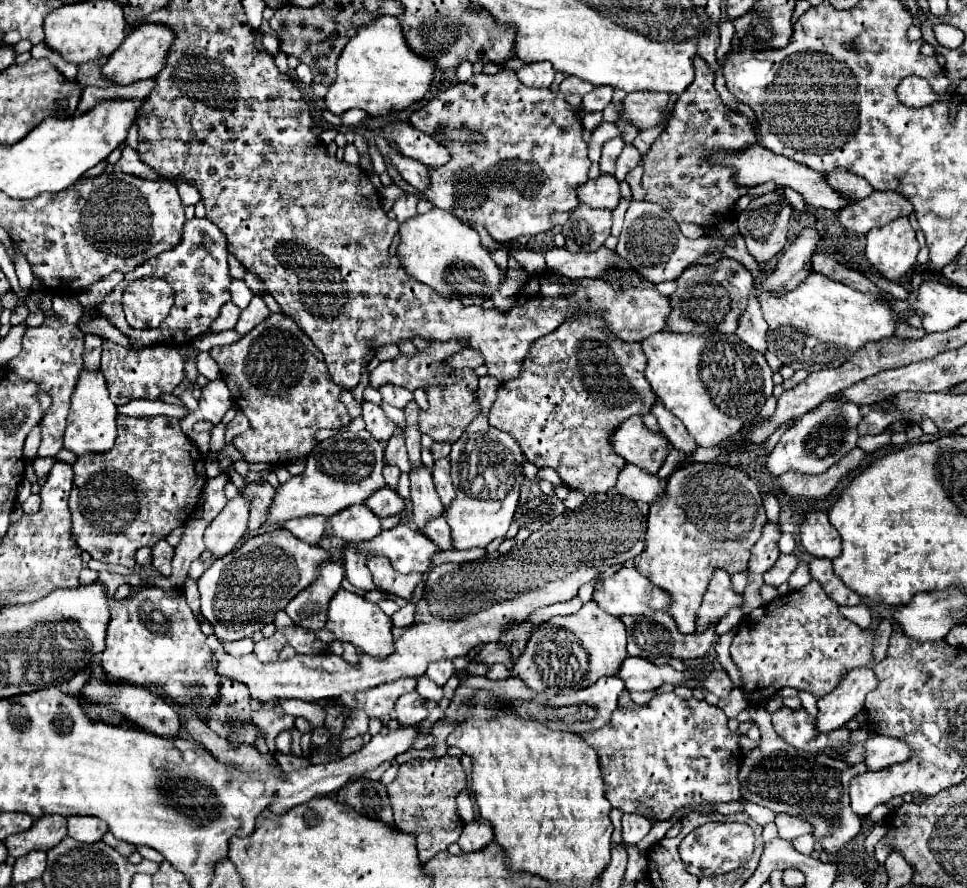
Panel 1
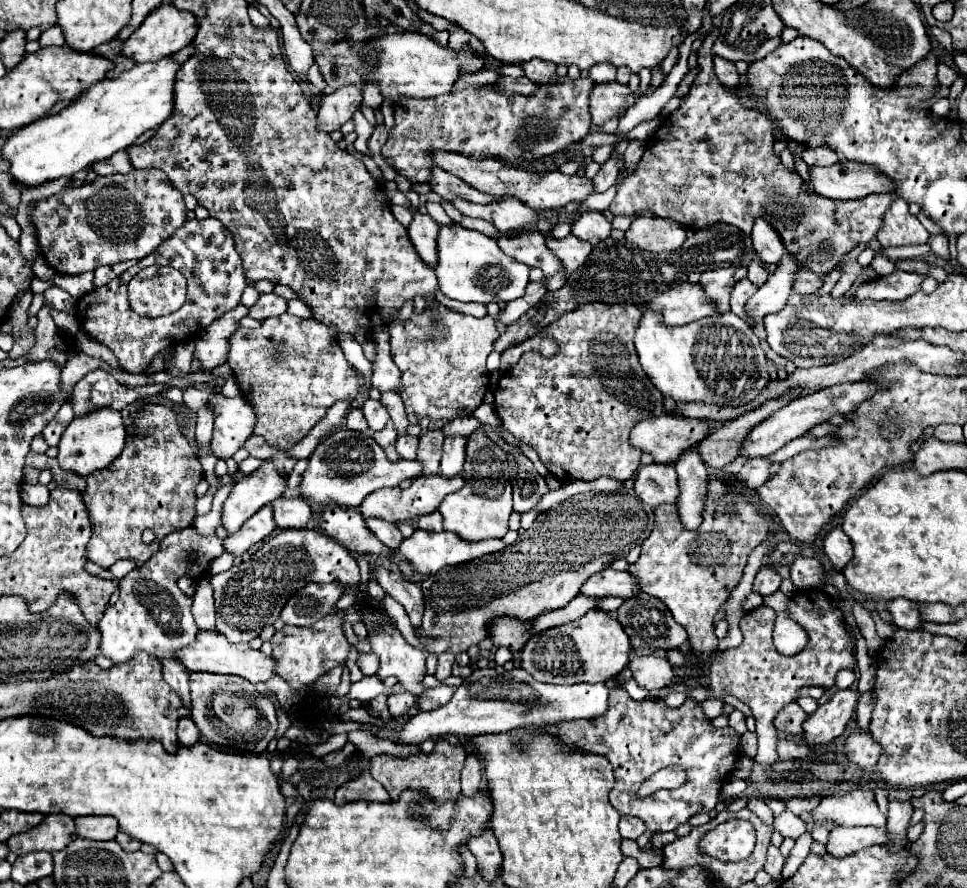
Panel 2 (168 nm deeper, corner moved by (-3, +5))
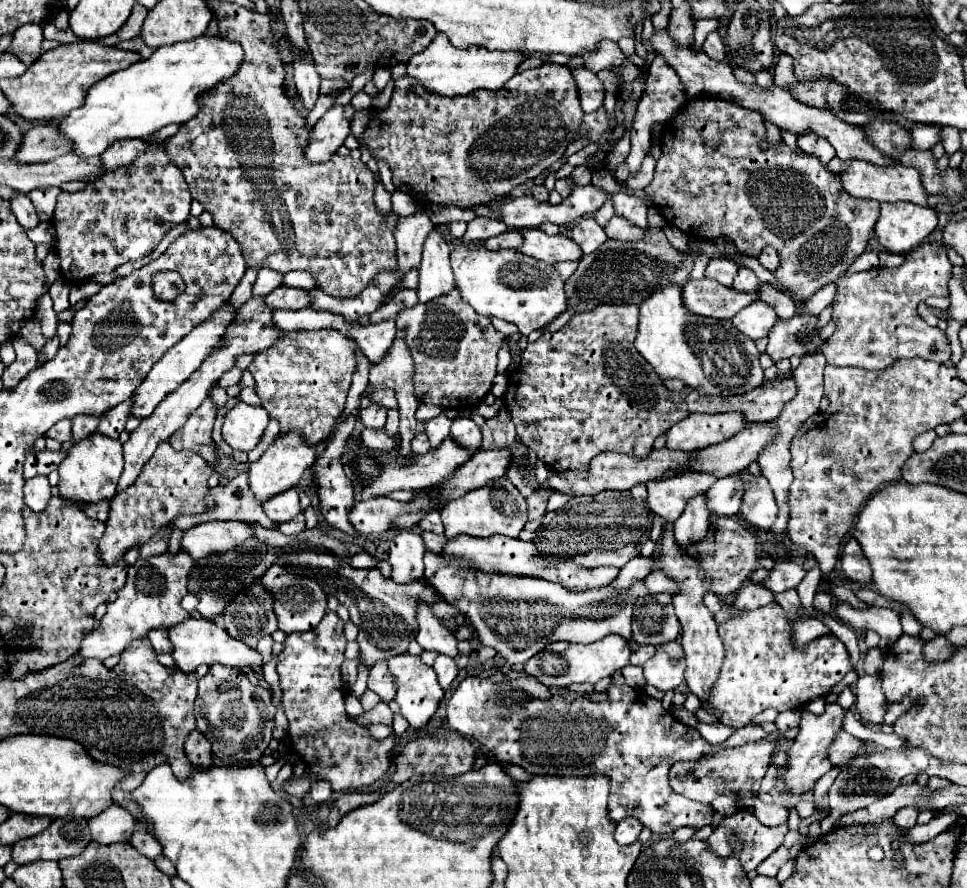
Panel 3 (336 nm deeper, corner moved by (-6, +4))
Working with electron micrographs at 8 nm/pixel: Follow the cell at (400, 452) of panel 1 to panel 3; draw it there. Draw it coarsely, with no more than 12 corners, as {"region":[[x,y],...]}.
{"region":[[417,433],[411,441],[413,453],[427,453],[429,441],[425,433]]}

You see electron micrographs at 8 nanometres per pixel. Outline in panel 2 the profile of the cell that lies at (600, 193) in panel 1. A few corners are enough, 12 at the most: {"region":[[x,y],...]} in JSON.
{"region":[[462,154],[434,162],[472,188],[514,196],[532,210],[586,200],[592,180],[508,170]]}

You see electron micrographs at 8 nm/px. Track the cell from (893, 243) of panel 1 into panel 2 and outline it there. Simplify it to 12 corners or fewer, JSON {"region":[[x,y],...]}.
{"region":[[896,198],[876,238],[882,248],[924,244],[930,234]]}

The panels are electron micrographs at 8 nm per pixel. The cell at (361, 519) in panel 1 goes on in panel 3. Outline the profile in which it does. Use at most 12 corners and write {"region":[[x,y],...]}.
{"region":[[401,531],[389,549],[391,579],[413,583],[423,577],[425,543]]}

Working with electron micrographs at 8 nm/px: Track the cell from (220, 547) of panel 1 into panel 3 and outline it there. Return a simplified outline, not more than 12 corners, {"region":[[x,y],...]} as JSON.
{"region":[[279,435],[249,467],[259,503],[299,483],[315,447]]}

